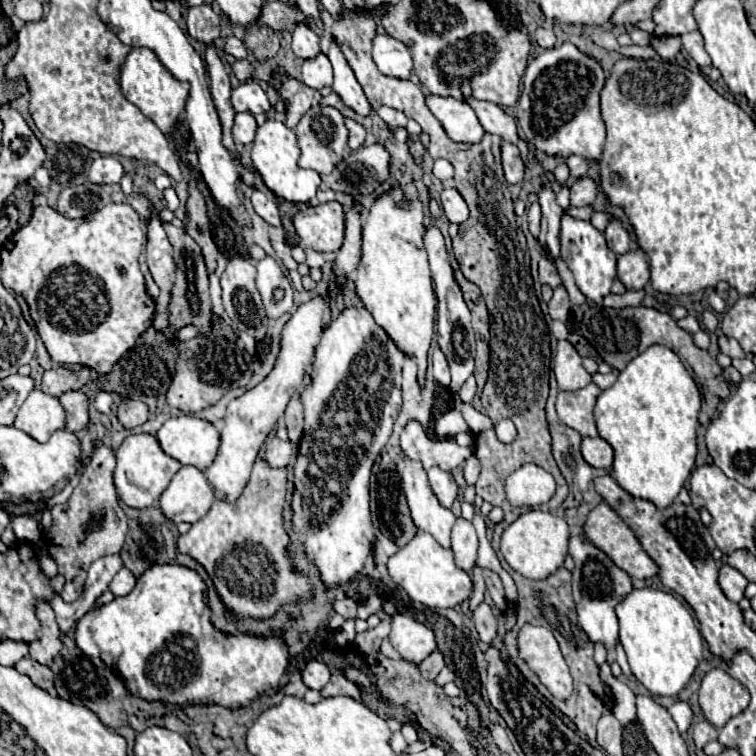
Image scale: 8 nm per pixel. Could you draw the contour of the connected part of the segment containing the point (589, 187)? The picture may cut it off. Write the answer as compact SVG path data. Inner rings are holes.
M590 177L584 179L576 179L570 187L570 205L574 207L584 207L584 205L592 205L598 193L598 183Z

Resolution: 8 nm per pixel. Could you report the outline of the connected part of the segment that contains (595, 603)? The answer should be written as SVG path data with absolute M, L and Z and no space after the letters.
M578 531L570 535L570 547L568 553L574 559L574 571L572 571L572 593L576 601L578 611L578 623L590 637L590 641L600 641L608 647L614 647L618 641L618 619L616 619L616 603L632 591L630 575L620 569L604 551L600 551L596 545L584 541L588 539L584 531Z

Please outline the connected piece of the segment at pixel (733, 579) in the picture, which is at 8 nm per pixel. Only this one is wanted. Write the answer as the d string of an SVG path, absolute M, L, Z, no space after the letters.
M722 565L718 583L720 583L724 595L726 595L730 601L736 601L736 603L738 603L738 601L744 597L744 589L746 589L746 585L748 585L748 579L746 579L740 571L736 571L734 567Z

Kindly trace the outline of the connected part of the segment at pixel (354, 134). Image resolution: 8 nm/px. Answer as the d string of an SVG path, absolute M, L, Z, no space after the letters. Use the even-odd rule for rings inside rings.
M346 119L346 127L350 129L350 139L348 139L348 145L350 145L350 149L358 149L358 147L362 147L362 143L364 143L364 137L366 137L366 131L364 131L364 127L362 127L360 123L352 121L352 119Z

